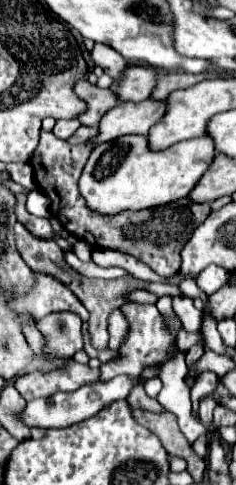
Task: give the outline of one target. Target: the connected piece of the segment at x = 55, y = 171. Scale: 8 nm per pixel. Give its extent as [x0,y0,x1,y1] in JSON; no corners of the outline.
[30,129,210,275]

